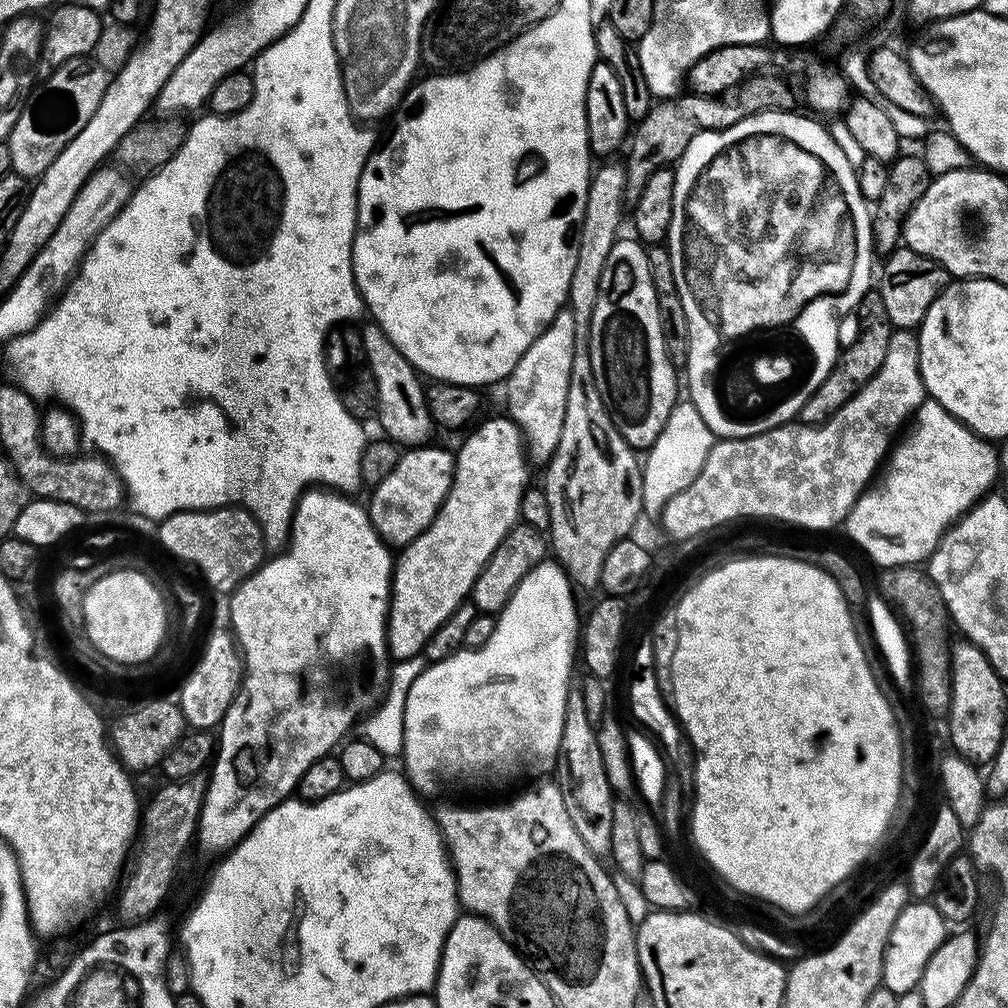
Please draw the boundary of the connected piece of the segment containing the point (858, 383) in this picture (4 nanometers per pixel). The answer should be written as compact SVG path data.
M870 290L864 295L858 309L859 316L860 333L853 338L849 348L847 345L837 355L830 374L826 374L826 382L822 382L822 386L818 386L818 390L814 390L810 398L806 398L806 406L802 406L798 417L799 423L823 424L829 420L837 410L846 406L846 402L850 402L850 398L854 398L854 394L858 394L858 390L862 390L862 386L866 386L866 382L870 382L870 378L874 378L874 374L878 374L878 369L882 367L886 350L890 350L890 338L894 329L879 290Z

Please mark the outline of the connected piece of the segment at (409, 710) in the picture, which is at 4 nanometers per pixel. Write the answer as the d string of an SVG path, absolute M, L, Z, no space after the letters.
M545 562L534 566L534 570L530 570L530 574L526 574L526 578L522 578L522 582L518 584L518 590L514 590L514 594L510 598L510 602L506 602L506 606L496 616L496 625L494 626L494 634L490 634L490 639L485 642L481 648L464 648L463 650L454 653L453 656L448 656L444 660L438 660L427 665L424 672L418 674L413 685L410 686L409 694L406 695L405 704L405 740L402 751L402 759L404 758L403 771L406 773L406 779L417 793L425 794L424 792L436 792L439 788L444 788L447 784L500 784L503 780L520 780L523 776L540 776L536 778L544 778L552 767L557 767L560 760L560 743L562 742L562 722L566 718L566 698L568 697L569 688L573 687L574 680L572 680L572 663L577 663L578 660L578 645L582 640L582 612L576 609L576 596L574 585L568 578L568 573L560 567L556 562Z

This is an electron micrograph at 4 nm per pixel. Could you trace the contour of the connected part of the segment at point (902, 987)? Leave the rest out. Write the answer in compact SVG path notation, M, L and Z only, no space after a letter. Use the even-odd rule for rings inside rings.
M909 902L898 914L898 922L892 924L888 945L884 951L883 987L900 997L907 992L917 991L927 963L946 939L946 921L932 902Z

